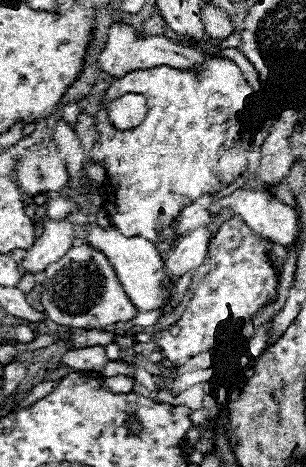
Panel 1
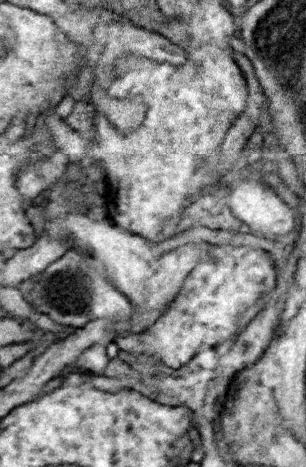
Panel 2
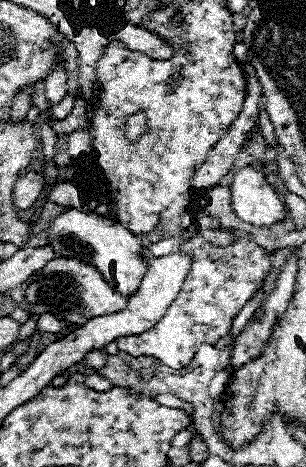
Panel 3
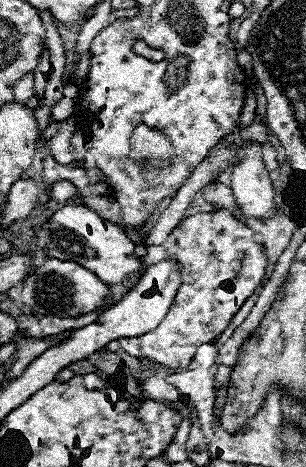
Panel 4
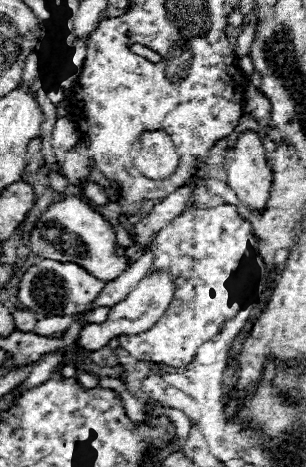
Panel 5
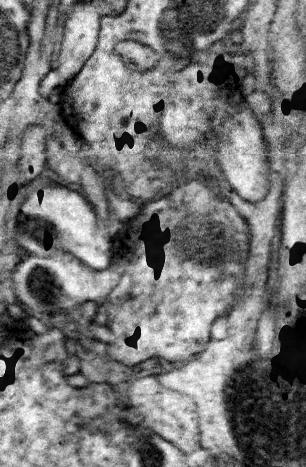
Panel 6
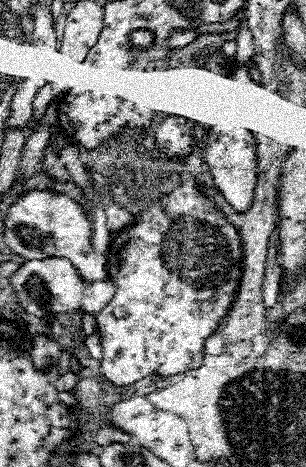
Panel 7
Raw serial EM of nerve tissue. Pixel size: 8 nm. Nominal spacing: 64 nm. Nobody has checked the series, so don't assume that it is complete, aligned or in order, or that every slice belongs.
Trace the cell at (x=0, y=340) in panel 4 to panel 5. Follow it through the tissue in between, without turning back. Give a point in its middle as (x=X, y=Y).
(x=0, y=317)

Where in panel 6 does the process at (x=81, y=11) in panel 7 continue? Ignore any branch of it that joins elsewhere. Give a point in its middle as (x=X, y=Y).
(x=82, y=30)

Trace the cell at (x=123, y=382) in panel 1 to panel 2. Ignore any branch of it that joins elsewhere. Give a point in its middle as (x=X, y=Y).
(x=111, y=385)

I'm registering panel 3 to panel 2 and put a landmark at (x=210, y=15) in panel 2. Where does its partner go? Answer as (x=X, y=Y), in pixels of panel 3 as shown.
(x=210, y=15)

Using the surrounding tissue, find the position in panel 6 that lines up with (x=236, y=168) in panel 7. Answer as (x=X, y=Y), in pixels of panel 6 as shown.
(x=241, y=153)

